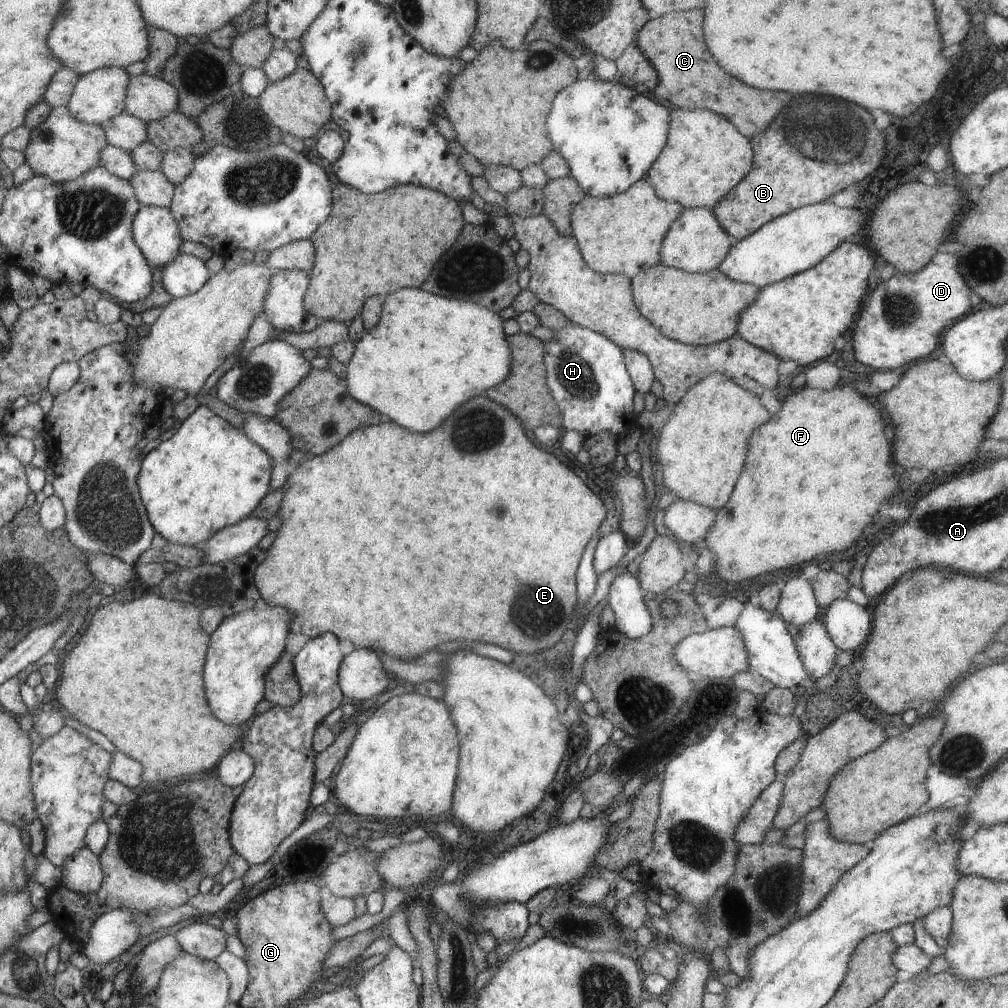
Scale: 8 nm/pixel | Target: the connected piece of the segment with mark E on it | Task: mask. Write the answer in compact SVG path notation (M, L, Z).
M482 394L468 400L464 408L460 408L460 412L456 412L448 424L436 428L436 432L414 434L398 424L392 424L392 420L384 419L375 425L357 428L336 447L301 461L299 468L281 487L282 526L272 548L268 550L266 560L255 570L255 585L261 597L268 605L286 607L293 612L293 633L304 634L310 639L324 633L334 633L339 640L348 638L358 649L374 649L403 661L416 659L448 640L478 640L498 644L506 650L526 652L526 656L556 646L564 632L572 628L576 604L576 568L590 538L604 522L606 508L602 500L566 464L530 442L524 429L515 413Z

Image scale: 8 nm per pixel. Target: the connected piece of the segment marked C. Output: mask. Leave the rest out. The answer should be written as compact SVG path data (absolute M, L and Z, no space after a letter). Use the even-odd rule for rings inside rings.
M690 9L690 12L682 11L680 14L674 11L666 16L650 18L650 22L639 32L637 45L654 64L660 76L660 84L664 84L670 92L668 100L672 104L688 110L709 110L727 117L749 139L762 135L778 116L778 112L792 100L792 96L786 92L750 88L724 72L706 48L702 34L702 18L704 10L696 9Z

